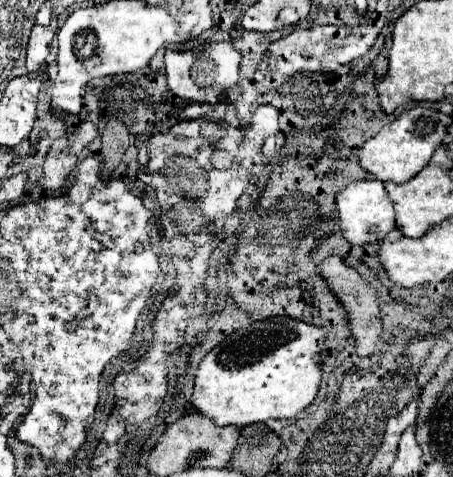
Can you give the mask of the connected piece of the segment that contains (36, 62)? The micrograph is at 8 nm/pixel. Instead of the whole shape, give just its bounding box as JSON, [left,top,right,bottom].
[26,25,56,73]

